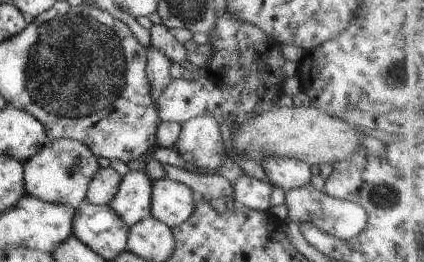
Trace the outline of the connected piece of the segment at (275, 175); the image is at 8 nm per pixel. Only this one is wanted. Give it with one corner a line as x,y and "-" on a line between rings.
270,155
259,160
258,164
264,169
270,183
275,188
281,187
285,192
310,183
310,165
304,161

